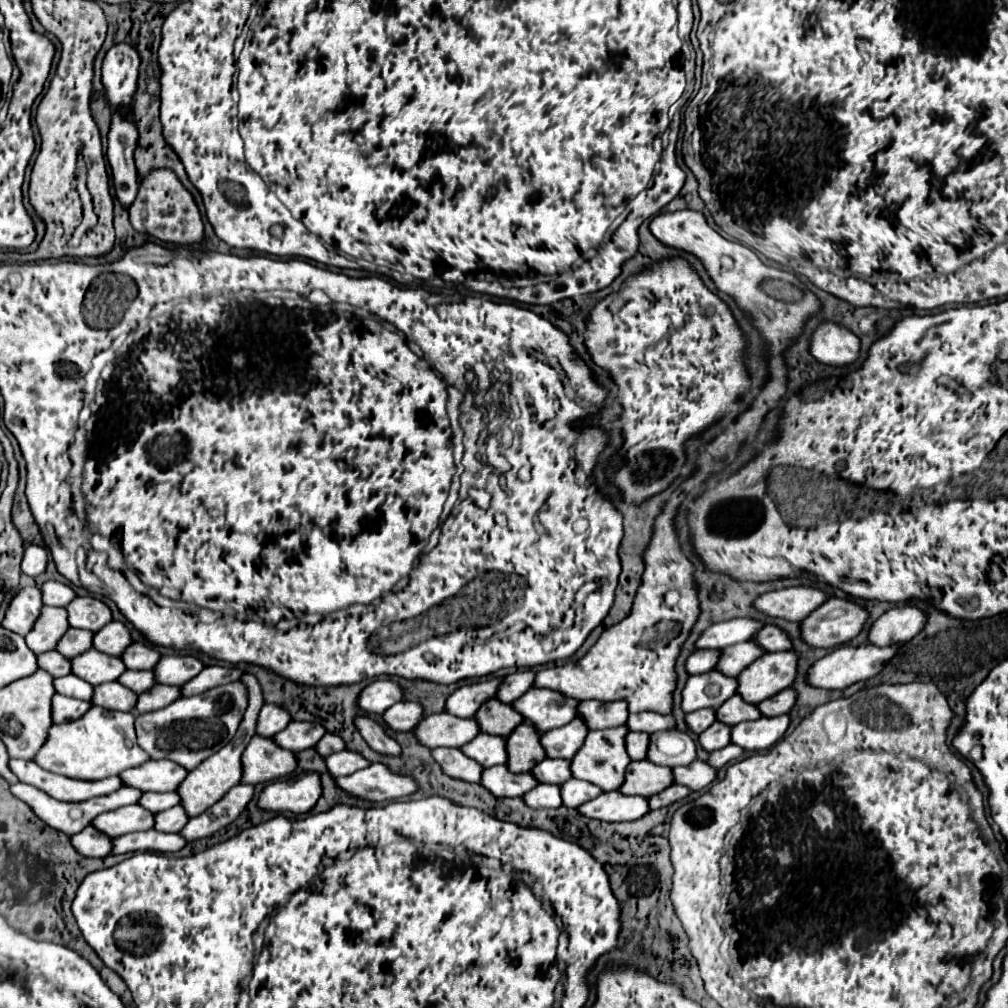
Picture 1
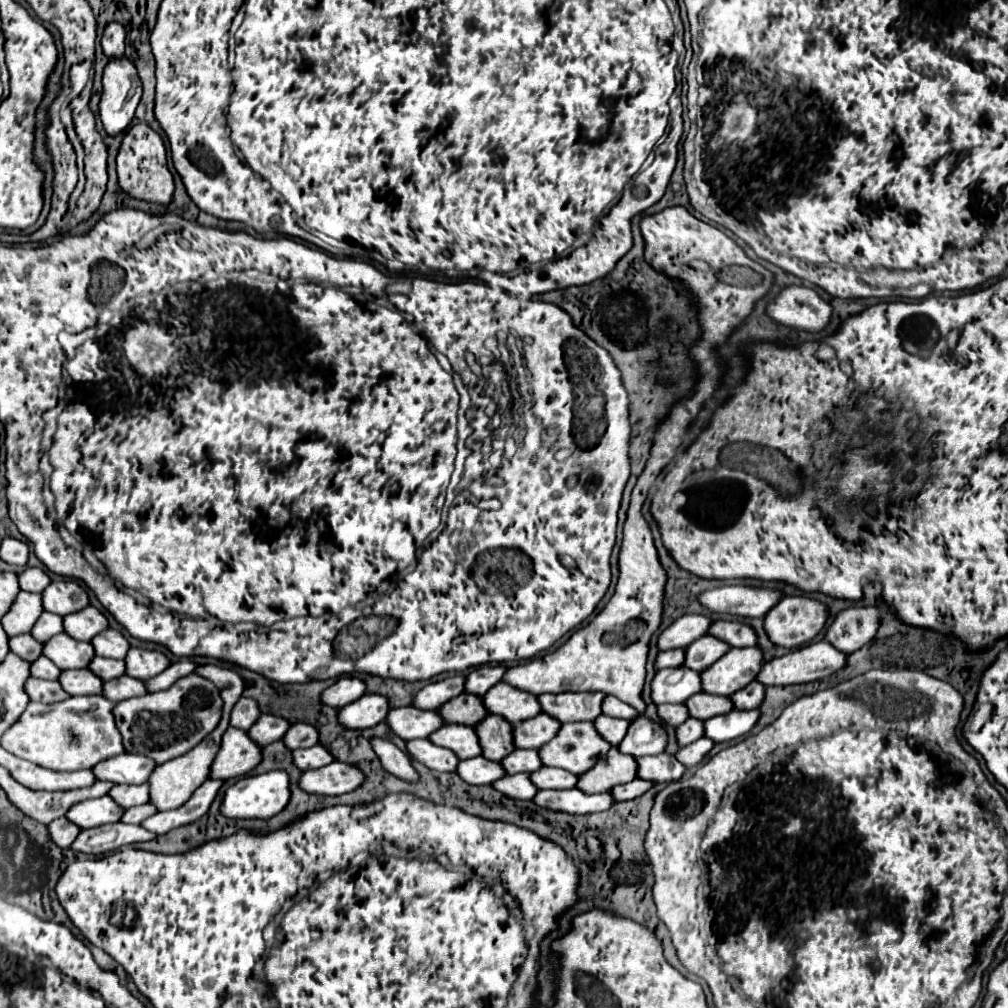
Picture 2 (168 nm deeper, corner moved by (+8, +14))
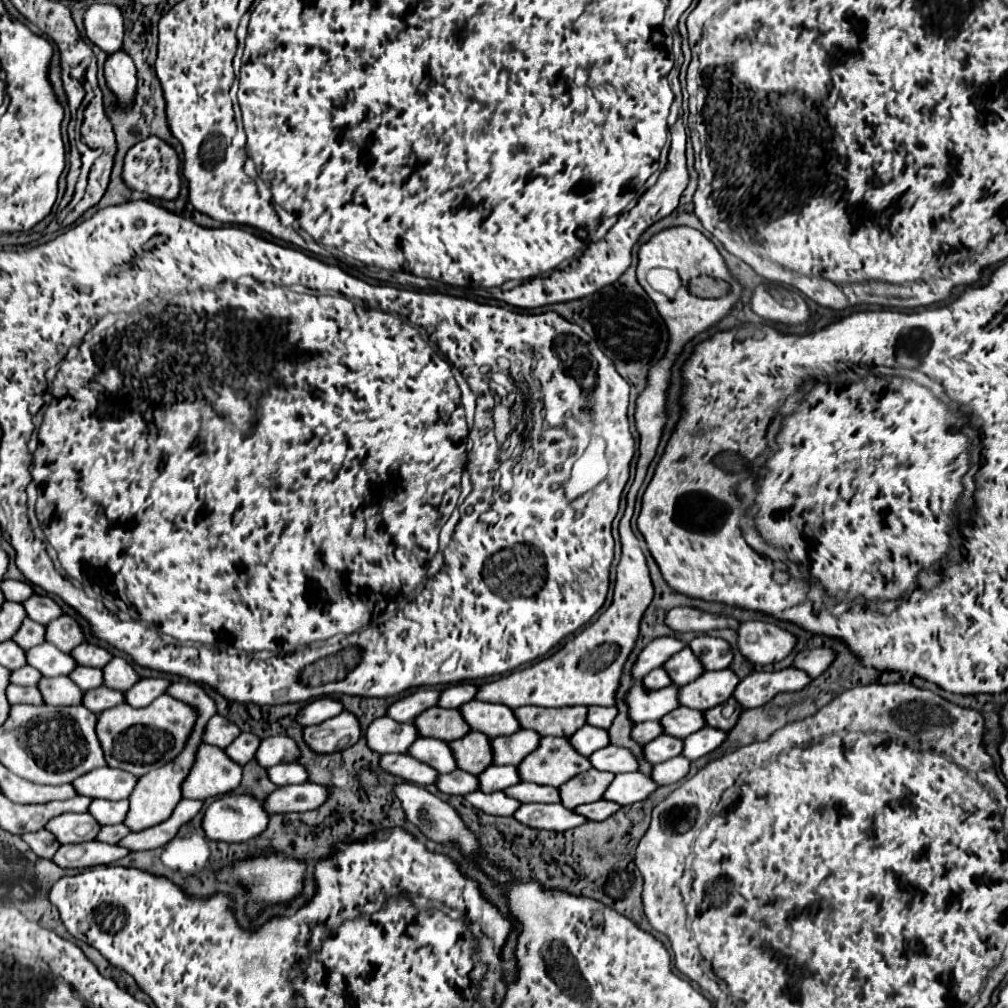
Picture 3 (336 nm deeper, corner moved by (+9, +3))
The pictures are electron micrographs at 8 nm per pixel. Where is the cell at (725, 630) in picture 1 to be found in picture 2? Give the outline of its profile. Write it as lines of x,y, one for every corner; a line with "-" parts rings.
690,614
680,616
676,622
672,622
658,638
658,650
672,650
672,648
686,648
696,638
704,636
708,626
712,624
710,618
702,614

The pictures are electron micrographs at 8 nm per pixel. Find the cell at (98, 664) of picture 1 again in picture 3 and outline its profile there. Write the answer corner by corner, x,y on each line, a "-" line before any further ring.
41,643
27,651
27,663
43,673
43,677
59,677
69,675
71,669
77,667
77,661
69,655
59,651
51,643

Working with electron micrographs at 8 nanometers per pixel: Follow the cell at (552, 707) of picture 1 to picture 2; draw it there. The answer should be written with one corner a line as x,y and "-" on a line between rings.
498,682
482,696
484,708
488,714
502,716
504,720
516,724
540,714
540,706
536,706
534,694
524,694
522,690
512,690
512,686

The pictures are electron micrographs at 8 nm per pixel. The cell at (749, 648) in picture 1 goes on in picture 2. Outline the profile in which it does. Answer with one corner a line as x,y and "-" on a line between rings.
712,636
698,638
696,642
686,646
686,650
684,650
684,664
682,666
688,666
690,670
702,672
710,664
714,664
726,650
728,650
728,644
720,642
718,638
712,638

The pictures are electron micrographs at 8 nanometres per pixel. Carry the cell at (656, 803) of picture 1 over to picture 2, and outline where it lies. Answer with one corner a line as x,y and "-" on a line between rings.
632,780
632,782
626,782
626,784
620,784
620,786
614,786
610,790
610,794
614,796
614,800
632,800
640,794
644,794
652,784
650,782
644,782
644,780

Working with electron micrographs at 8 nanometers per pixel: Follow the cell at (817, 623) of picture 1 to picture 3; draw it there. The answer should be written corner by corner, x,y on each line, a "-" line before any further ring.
747,621
739,627
739,651
759,665
785,659
797,645
797,637
775,623

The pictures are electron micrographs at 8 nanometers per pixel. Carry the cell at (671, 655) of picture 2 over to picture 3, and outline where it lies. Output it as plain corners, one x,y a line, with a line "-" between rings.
663,667
653,669
647,677
643,677
643,687
645,689
661,689
671,683
671,677
667,677
667,671

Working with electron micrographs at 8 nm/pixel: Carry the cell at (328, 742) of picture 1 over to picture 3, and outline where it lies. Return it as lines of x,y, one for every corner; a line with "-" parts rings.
277,735
277,737
267,737
261,741
261,747
255,755
259,765
263,767
273,767
279,763
289,763
299,759
299,745
287,737
287,735

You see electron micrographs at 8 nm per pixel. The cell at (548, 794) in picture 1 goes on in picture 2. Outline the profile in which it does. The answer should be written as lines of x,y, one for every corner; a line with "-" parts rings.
514,774
514,776
504,776
500,782
490,784
494,790
500,794
514,798
514,800
532,800
534,794
538,792
532,782
528,782
528,774

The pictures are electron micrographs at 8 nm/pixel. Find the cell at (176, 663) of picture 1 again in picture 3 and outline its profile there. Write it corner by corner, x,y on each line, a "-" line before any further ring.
111,659
105,669
103,669
103,677
105,677
105,685
111,689
119,689
119,691
127,691
131,689
141,677
137,675
137,671
125,661
125,659

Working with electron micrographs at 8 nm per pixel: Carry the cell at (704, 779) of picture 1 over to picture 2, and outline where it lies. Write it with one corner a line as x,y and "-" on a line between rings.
656,754
648,758
636,758
636,778
648,780
648,782
672,782
682,778
686,772
680,762
676,762
674,756
670,754

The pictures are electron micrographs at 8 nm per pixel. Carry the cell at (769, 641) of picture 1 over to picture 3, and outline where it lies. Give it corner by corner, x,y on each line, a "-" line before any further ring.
699,635
695,637
689,647
693,649
693,653
703,661
705,669
725,669
733,663
733,651
731,645
725,639
719,637
709,637
709,635

